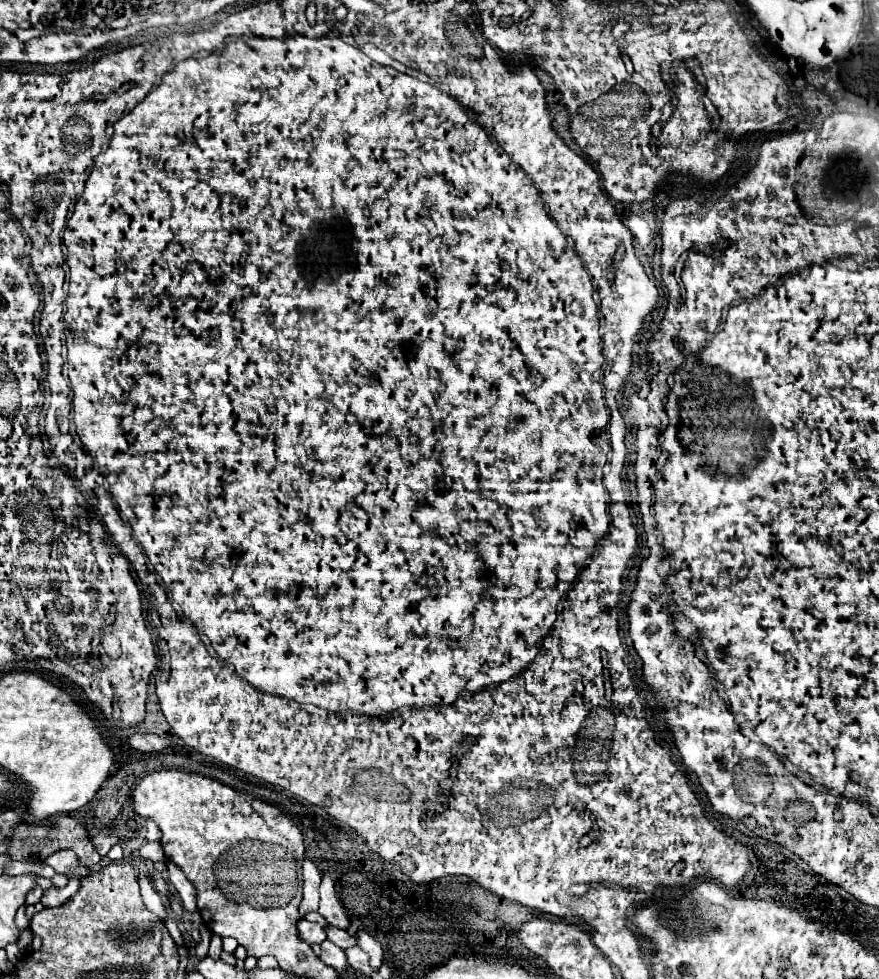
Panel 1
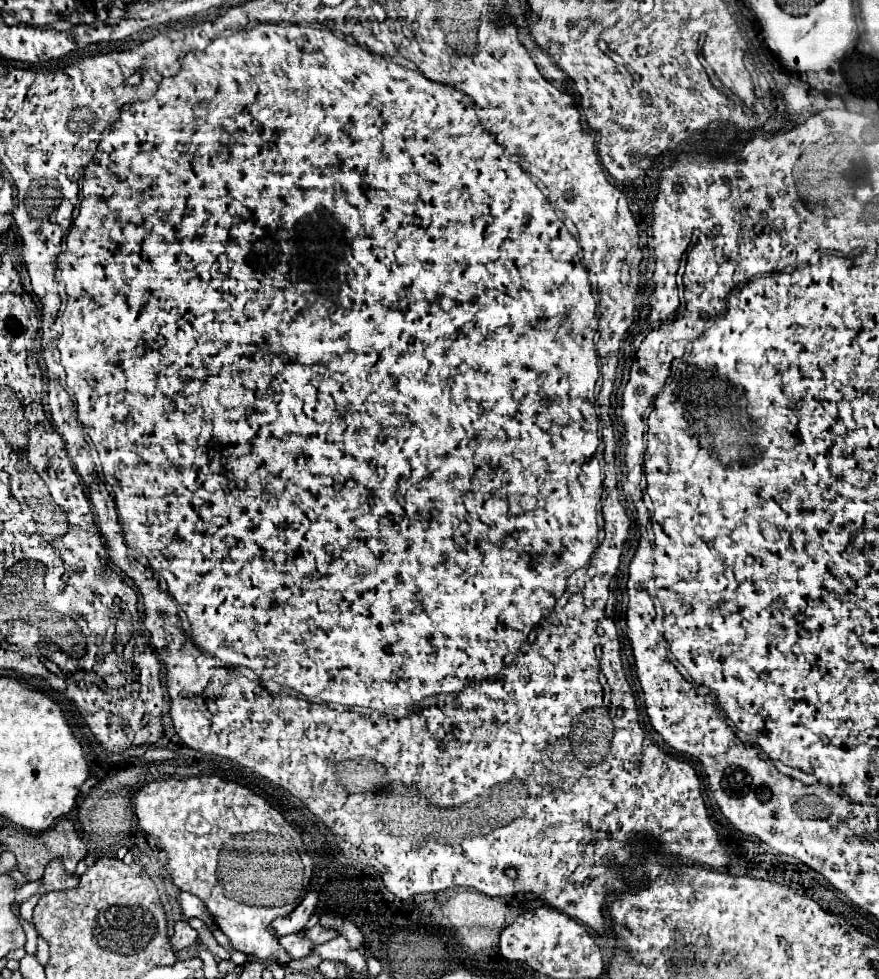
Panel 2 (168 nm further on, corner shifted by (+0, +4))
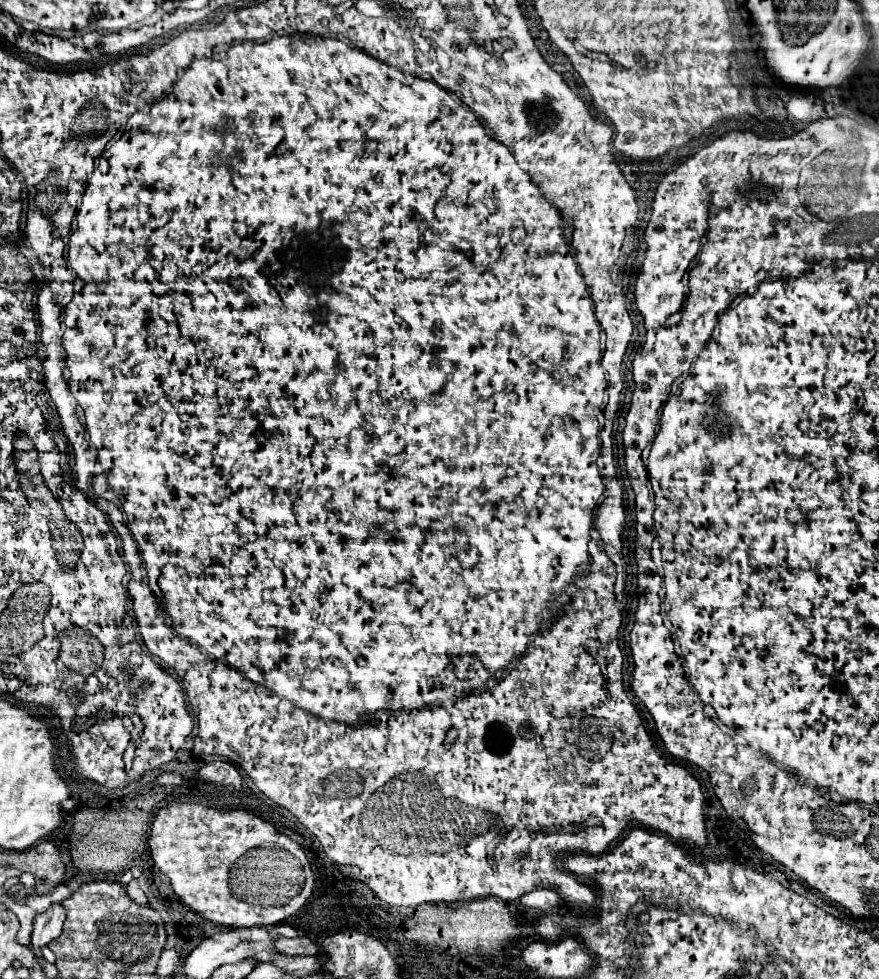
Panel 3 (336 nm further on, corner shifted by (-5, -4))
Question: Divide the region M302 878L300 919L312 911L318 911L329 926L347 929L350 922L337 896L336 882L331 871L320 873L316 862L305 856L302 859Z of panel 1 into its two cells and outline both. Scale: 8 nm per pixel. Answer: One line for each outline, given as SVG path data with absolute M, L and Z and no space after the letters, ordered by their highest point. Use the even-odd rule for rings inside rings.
M305 856L302 859L302 900L300 904L300 919L306 914L318 911L320 903L320 883L322 873L317 869L316 862Z
M331 871L322 873L318 912L327 920L329 926L340 929L347 929L350 926L348 916L337 896L336 882L334 882L334 875Z

